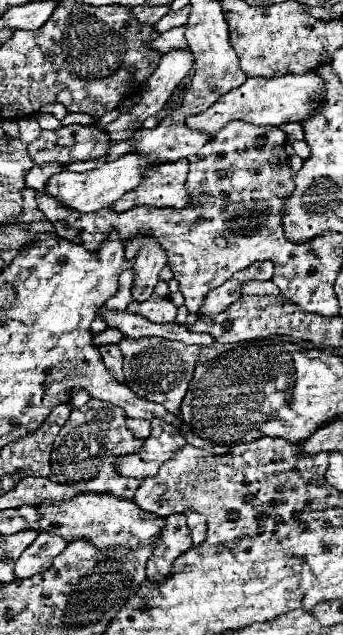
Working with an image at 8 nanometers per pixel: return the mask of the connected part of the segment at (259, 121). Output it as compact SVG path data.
M316 71L302 75L284 73L274 77L250 77L238 89L232 89L226 95L222 95L210 109L188 117L186 123L192 129L202 129L214 135L218 133L218 129L222 129L222 125L230 123L232 119L250 121L254 125L282 125L288 121L304 121L312 117L316 111L320 111L324 103L324 93L326 81Z

